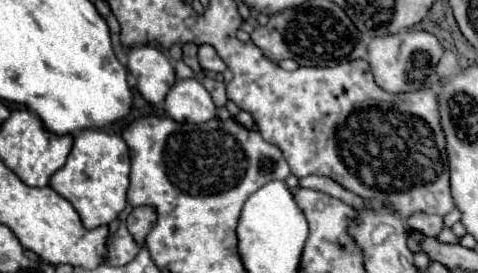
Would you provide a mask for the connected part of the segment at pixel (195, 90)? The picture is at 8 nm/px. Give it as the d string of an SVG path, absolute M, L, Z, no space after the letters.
M197 79L177 81L165 97L165 111L181 123L205 123L217 117L209 91Z

